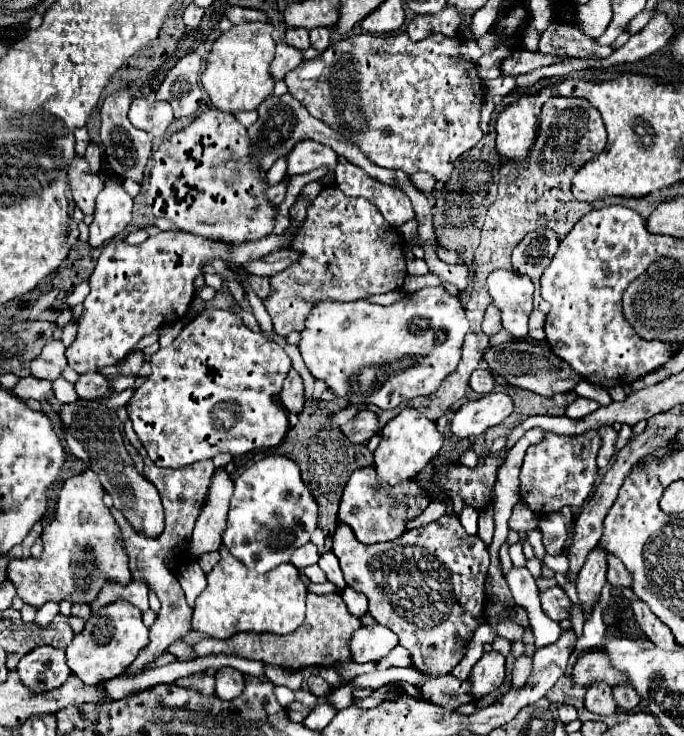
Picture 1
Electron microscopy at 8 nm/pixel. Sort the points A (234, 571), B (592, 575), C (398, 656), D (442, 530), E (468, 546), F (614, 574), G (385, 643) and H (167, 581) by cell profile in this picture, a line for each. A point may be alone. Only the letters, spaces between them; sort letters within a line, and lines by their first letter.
A
B
C
D E
F
G
H

